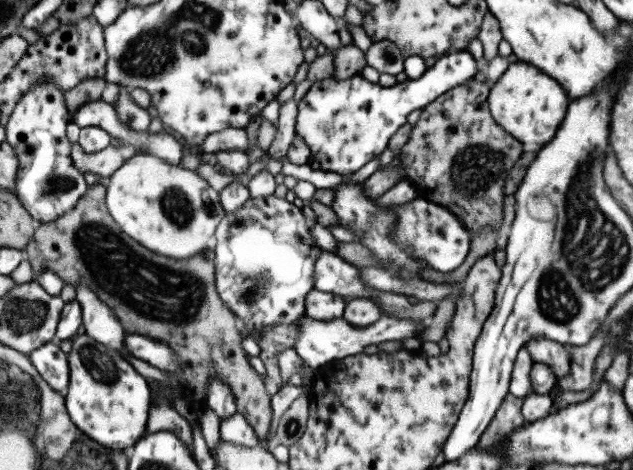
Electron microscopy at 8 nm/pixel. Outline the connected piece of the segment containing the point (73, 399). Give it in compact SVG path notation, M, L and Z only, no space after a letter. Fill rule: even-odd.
M83 331L73 338L73 347L67 355L70 376L65 395L65 407L71 421L82 433L95 440L98 444L112 450L124 450L134 446L147 430L149 408L151 405L152 385L140 375L136 369L124 359L116 349L96 342Z

